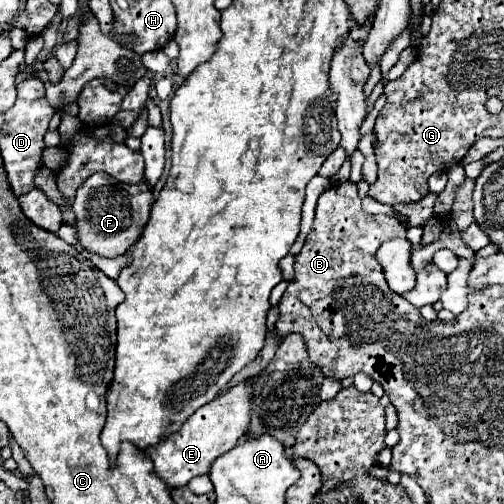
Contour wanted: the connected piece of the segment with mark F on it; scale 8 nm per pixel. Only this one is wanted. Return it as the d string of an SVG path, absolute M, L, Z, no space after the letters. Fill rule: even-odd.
M103 172L91 174L77 188L77 194L71 204L79 244L87 252L103 258L117 258L125 254L133 246L133 242L137 242L137 238L141 236L149 220L151 204L153 204L153 190L145 180L141 180L139 184L125 184Z

